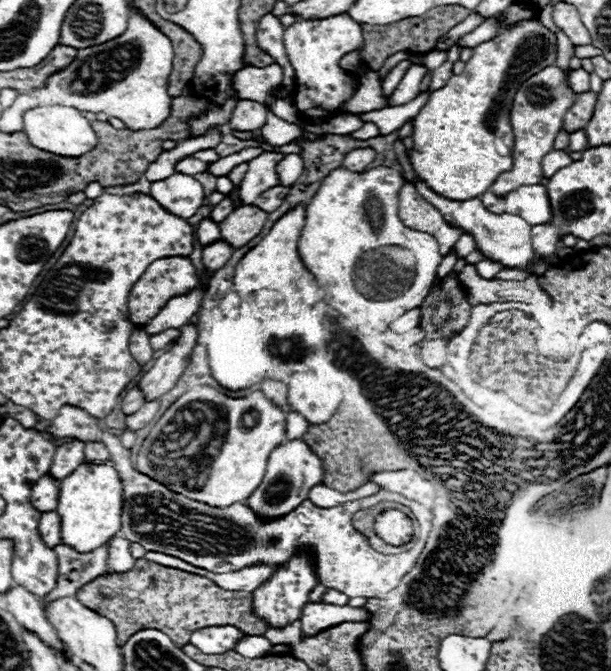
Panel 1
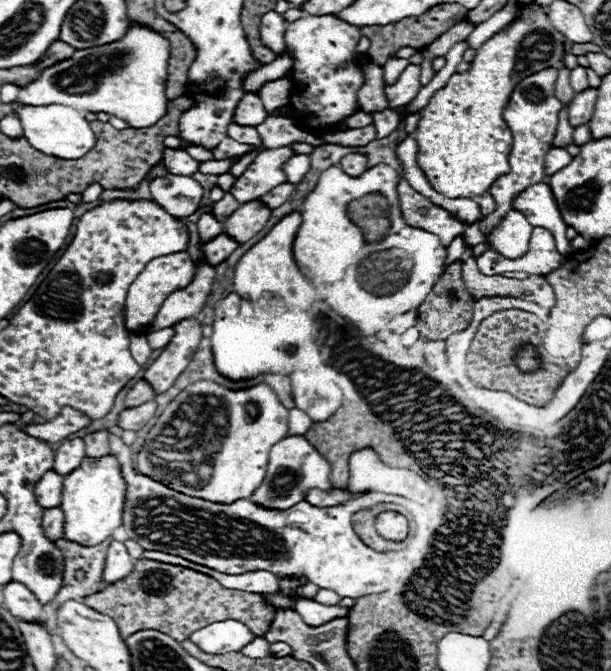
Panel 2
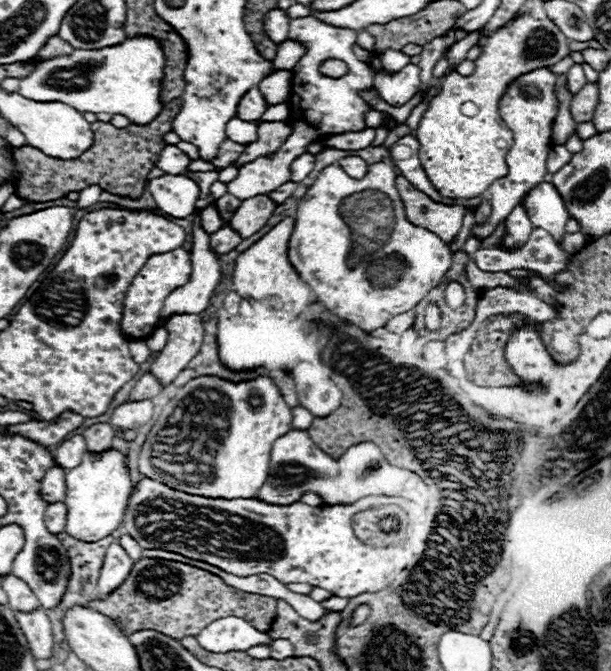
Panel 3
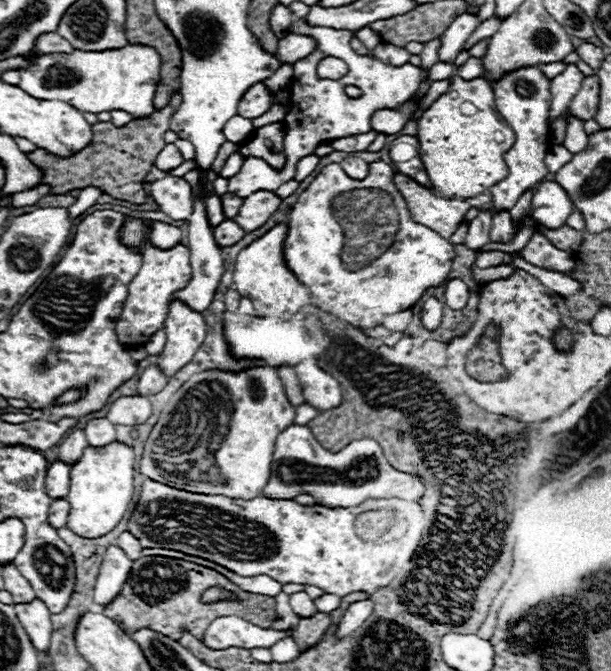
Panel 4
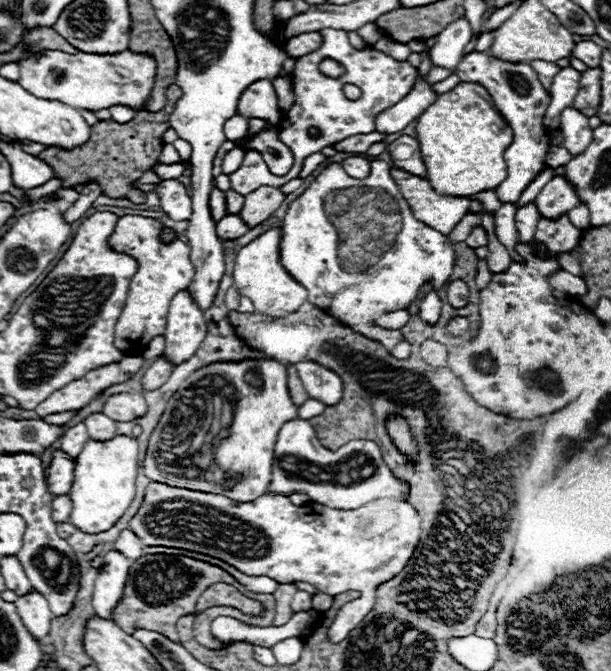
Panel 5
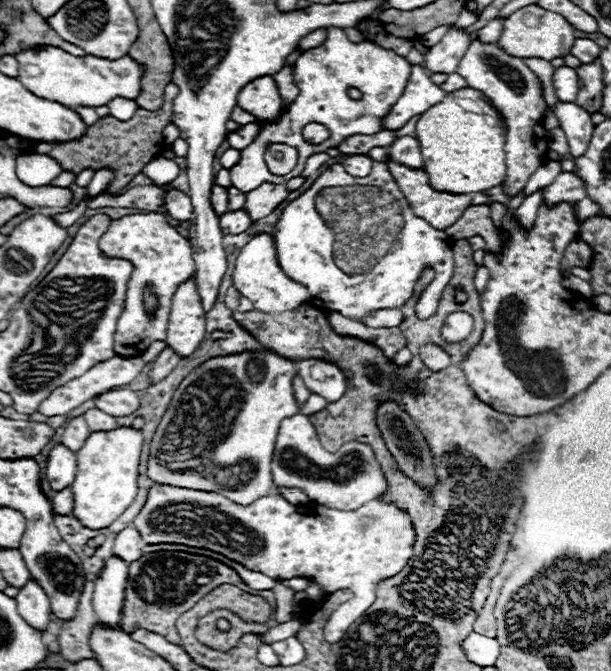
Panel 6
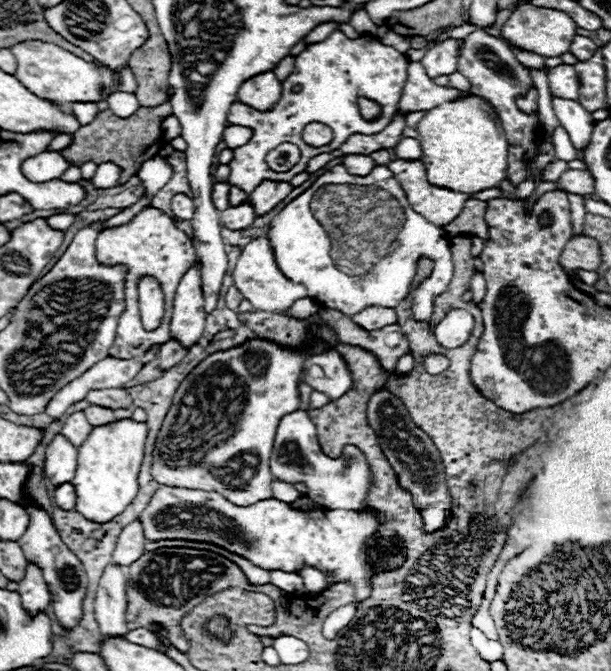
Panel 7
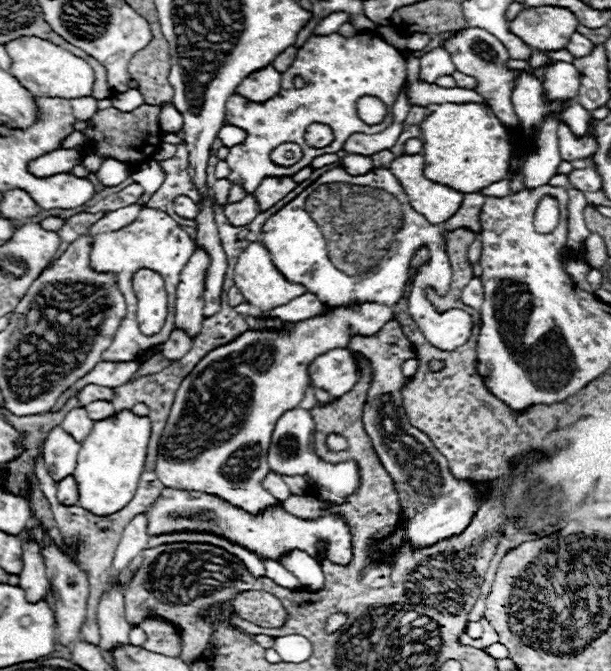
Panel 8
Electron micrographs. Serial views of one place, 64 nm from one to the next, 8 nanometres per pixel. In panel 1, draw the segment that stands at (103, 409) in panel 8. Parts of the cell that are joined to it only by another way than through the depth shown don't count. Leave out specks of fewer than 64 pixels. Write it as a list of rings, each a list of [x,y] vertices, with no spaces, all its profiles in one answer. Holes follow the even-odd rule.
[[[86,442],[84,456],[86,456],[86,460],[92,462],[92,464],[102,464],[104,460],[110,458],[108,448],[106,448],[102,442]]]

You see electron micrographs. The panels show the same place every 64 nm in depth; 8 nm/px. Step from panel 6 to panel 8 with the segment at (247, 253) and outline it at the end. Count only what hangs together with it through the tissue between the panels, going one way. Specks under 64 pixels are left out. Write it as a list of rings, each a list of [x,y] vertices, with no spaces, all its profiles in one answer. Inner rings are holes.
[[[256,242],[256,244],[250,244],[238,258],[238,264],[236,264],[236,270],[234,270],[234,286],[242,292],[244,300],[252,306],[256,306],[258,310],[266,312],[266,310],[272,310],[276,306],[284,306],[288,304],[290,300],[302,296],[306,292],[306,288],[302,284],[292,284],[288,282],[274,266],[268,250]]]

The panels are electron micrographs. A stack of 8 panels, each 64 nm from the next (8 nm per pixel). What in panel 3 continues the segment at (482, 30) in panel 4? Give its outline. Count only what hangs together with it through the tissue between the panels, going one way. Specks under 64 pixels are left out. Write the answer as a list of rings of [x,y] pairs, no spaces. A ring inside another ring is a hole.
[[[476,30],[476,32],[468,34],[466,38],[462,38],[460,42],[456,42],[456,44],[452,46],[452,50],[448,52],[450,70],[454,68],[454,64],[460,64],[460,62],[466,58],[466,52],[468,52],[472,46],[476,46],[476,42],[478,42],[478,40],[482,40],[482,38],[484,38],[484,36],[482,36],[482,32],[480,32],[480,30]]]

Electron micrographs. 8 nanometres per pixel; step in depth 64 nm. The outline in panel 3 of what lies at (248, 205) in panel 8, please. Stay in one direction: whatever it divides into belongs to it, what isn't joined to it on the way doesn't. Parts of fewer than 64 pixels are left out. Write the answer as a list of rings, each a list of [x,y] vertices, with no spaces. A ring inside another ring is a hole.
[[[224,224],[220,230],[216,230],[212,234],[212,250],[220,256],[230,252],[232,248],[236,248],[236,244],[240,244],[240,234],[236,230],[232,230],[230,224]]]

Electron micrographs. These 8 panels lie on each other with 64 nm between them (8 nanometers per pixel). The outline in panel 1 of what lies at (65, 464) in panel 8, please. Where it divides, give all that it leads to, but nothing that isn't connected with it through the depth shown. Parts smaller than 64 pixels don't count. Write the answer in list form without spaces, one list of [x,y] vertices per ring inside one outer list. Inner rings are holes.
[[[44,474],[32,486],[32,504],[34,504],[34,508],[40,508],[40,512],[56,510],[56,506],[58,506],[58,492],[60,492],[58,482],[50,474]]]

